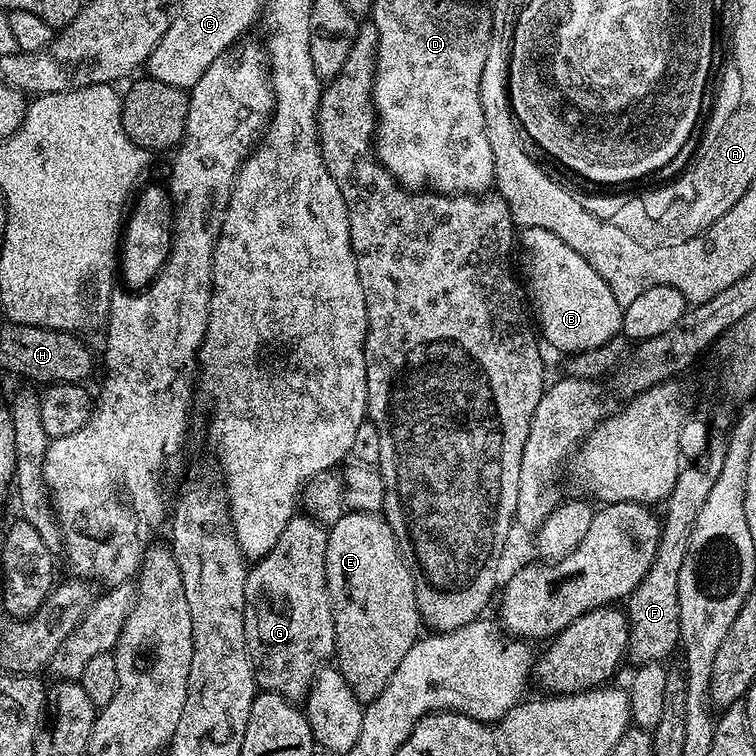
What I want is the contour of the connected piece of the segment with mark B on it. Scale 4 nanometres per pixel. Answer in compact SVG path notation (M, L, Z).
M541 228L523 229L518 236L518 248L524 251L524 276L528 279L526 296L530 301L530 312L543 339L553 343L561 354L575 354L586 352L589 348L598 348L617 335L618 305L614 294L610 294L610 286L606 286L602 274L598 274L598 270L594 270L594 266L590 266L582 254L570 250L570 246L566 246L558 234L550 234L550 230Z

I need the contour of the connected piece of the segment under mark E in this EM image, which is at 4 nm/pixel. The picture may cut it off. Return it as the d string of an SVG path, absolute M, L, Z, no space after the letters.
M348 510L342 518L338 518L338 522L330 525L326 542L326 582L336 635L335 667L339 668L342 678L346 678L350 690L354 690L358 699L362 702L374 701L382 690L386 690L394 670L398 670L398 662L406 658L410 646L414 646L422 636L416 579L412 577L411 567L406 563L400 544L383 515Z

